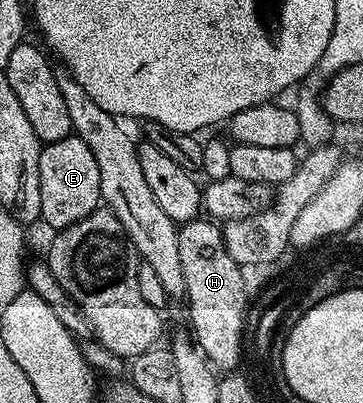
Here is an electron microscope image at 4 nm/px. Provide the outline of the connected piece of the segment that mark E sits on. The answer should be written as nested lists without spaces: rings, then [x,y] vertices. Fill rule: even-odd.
[[[75,135],[66,139],[58,139],[58,143],[44,145],[40,150],[38,159],[38,179],[42,187],[42,211],[40,221],[48,224],[52,231],[59,231],[86,219],[86,215],[93,213],[95,209],[101,208],[100,200],[100,180],[98,179],[98,162],[94,159],[94,154],[82,139]]]

